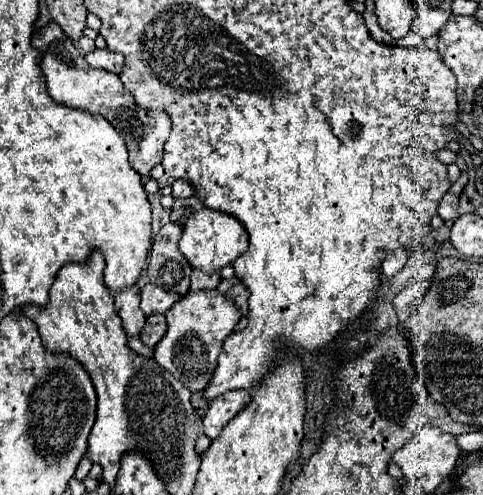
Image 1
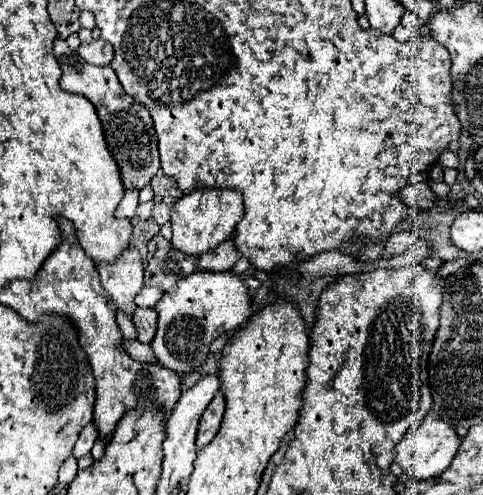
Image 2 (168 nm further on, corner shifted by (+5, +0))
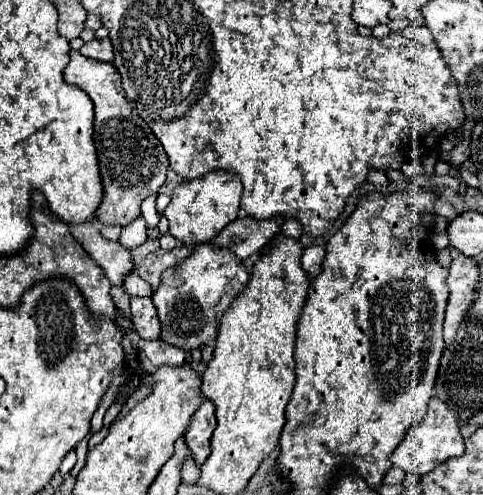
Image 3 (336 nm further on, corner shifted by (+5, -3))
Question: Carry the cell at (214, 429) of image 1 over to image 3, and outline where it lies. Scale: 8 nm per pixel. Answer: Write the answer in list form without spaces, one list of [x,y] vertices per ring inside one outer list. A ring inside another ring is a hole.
[[[206,399],[194,413],[194,419],[190,421],[190,427],[186,431],[186,443],[192,451],[196,465],[202,465],[202,461],[208,459],[210,437],[214,429],[216,429],[216,407],[210,399]]]

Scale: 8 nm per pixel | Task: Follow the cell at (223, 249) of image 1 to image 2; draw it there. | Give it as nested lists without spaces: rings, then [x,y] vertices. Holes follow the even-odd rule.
[[[198,188],[194,192],[188,192],[172,206],[172,218],[170,218],[172,230],[174,230],[172,244],[176,250],[184,254],[200,256],[200,254],[212,252],[222,240],[230,238],[242,214],[244,214],[244,206],[242,206],[242,194],[238,190]]]

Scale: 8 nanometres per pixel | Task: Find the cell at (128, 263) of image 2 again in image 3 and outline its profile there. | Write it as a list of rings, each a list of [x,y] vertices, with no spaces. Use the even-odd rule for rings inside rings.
[[[96,223],[86,225],[74,225],[72,229],[74,239],[84,247],[84,251],[100,265],[108,281],[116,287],[124,285],[124,279],[130,271],[134,271],[134,257],[132,253],[122,247],[120,243],[108,241],[100,235],[100,229]]]

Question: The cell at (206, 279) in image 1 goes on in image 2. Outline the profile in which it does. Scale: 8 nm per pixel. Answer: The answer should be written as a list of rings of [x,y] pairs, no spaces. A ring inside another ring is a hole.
[[[224,240],[214,252],[208,252],[206,256],[198,258],[196,268],[198,270],[212,270],[212,272],[224,272],[224,270],[232,270],[232,266],[236,264],[236,260],[242,254],[234,248],[234,240]]]

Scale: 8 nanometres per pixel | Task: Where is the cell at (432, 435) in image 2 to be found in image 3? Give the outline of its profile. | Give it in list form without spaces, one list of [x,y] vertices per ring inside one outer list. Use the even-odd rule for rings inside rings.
[[[432,397],[424,419],[408,429],[404,441],[392,453],[392,463],[394,463],[394,467],[402,469],[404,473],[426,475],[426,473],[434,471],[440,463],[444,463],[452,457],[460,457],[462,453],[464,453],[464,439],[460,435],[458,417],[454,417],[454,411],[450,411],[446,403]]]

